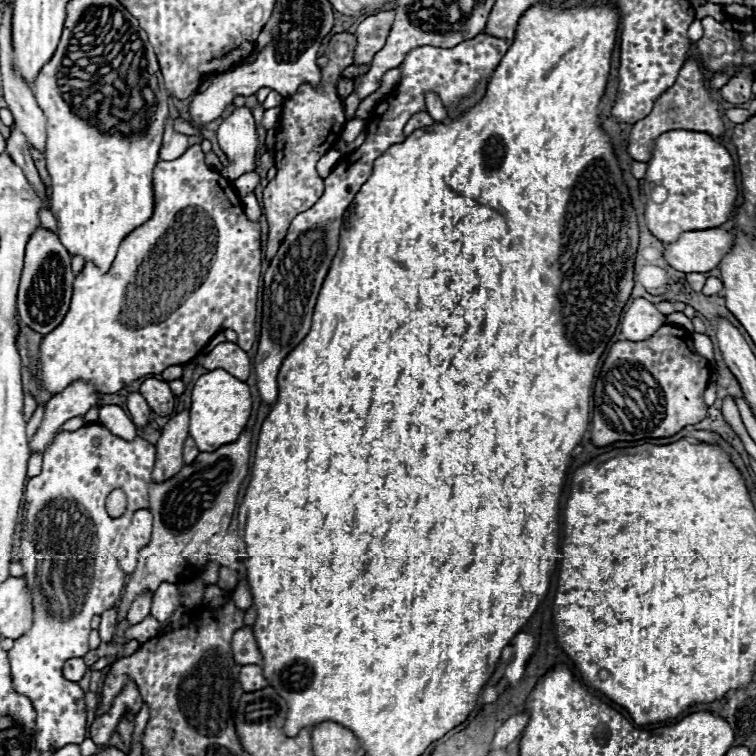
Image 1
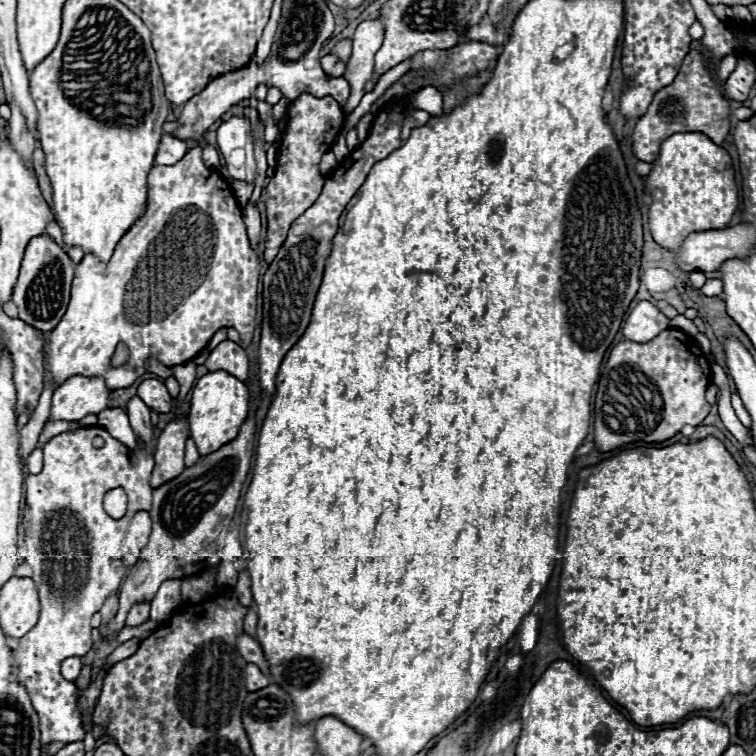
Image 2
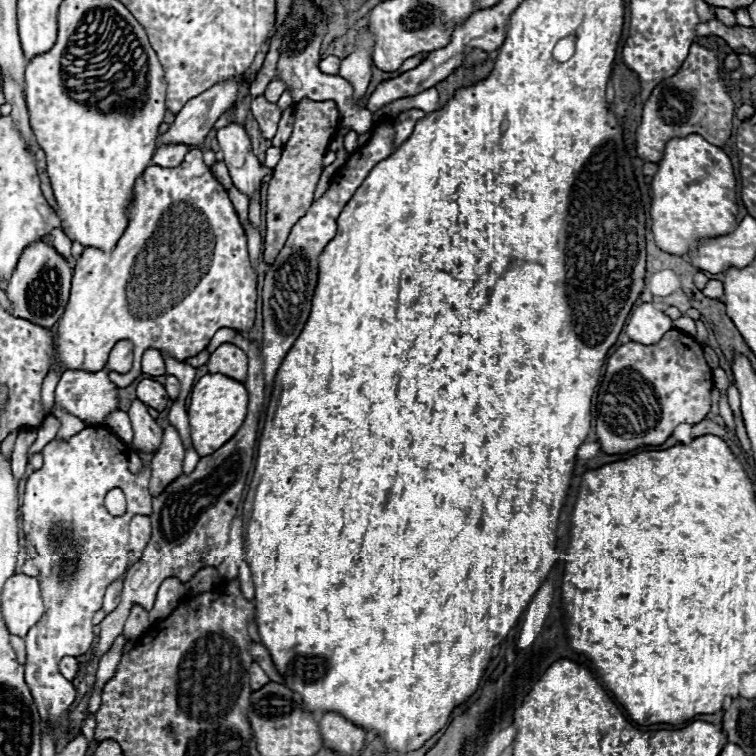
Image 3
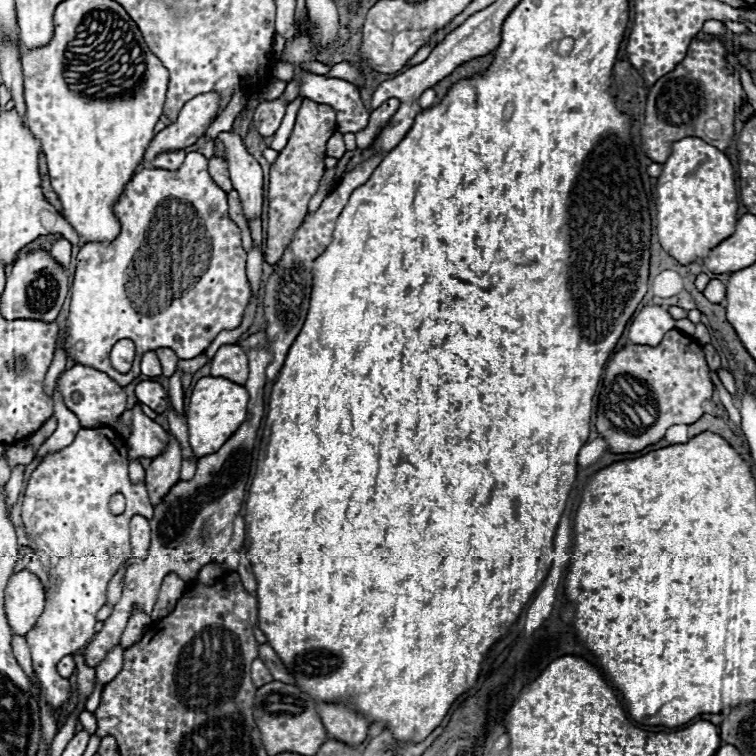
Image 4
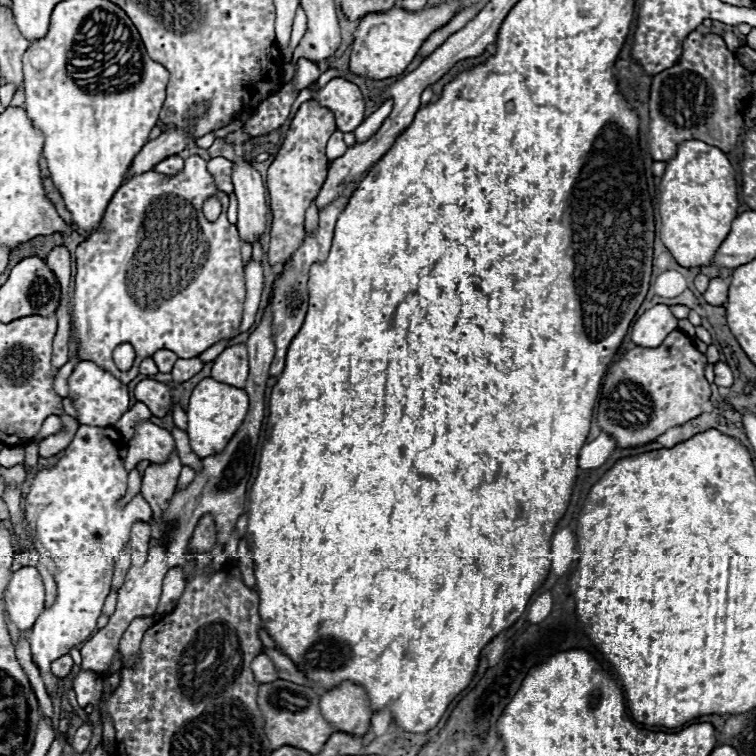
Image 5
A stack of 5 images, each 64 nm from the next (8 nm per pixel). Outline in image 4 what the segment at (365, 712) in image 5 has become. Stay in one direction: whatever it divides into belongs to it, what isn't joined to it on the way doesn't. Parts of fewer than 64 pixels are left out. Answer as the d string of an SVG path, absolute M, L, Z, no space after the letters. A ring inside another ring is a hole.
M322 704L320 718L330 740L338 740L352 748L366 740L368 720L362 720L362 716L350 712L350 708L342 708L340 704Z

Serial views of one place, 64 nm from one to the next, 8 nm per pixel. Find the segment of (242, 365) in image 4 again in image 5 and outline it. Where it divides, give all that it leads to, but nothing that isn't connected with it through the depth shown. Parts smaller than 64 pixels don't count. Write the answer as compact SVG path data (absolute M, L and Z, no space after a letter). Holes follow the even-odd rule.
M244 344L224 348L224 352L214 360L212 378L226 382L236 388L244 388L248 378L248 354Z

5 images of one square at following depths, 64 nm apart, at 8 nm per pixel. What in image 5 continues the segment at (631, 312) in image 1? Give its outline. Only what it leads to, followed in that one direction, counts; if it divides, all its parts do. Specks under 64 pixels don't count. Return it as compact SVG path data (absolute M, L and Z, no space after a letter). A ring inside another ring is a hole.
M656 304L654 308L638 316L638 320L632 324L630 338L638 346L656 348L674 328L678 328L678 318L672 316L668 306Z

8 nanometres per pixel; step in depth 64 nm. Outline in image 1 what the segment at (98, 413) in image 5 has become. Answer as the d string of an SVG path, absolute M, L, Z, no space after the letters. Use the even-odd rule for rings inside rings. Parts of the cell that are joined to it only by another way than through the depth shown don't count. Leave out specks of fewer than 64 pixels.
M74 382L64 392L52 396L44 406L42 424L30 440L32 452L44 454L62 424L74 416L84 416L92 406L98 406L98 396L100 394L86 382Z

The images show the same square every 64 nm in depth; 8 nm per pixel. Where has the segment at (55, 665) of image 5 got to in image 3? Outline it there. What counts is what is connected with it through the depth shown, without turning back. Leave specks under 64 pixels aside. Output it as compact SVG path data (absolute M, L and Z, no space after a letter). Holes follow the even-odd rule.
M74 656L62 658L62 662L60 662L60 672L64 674L64 678L74 680L74 676L76 676L76 672L78 672L78 660L76 660Z

